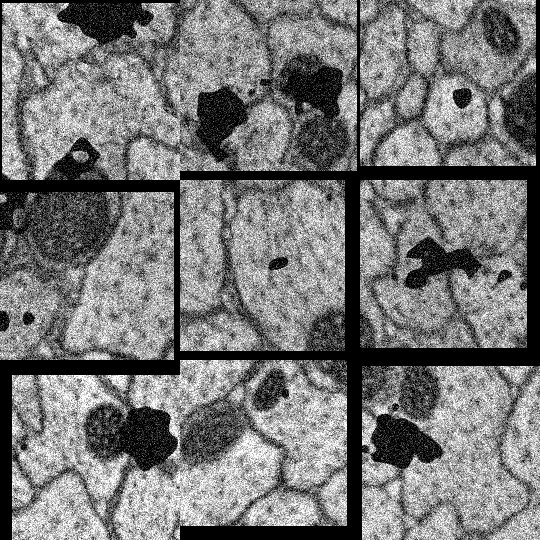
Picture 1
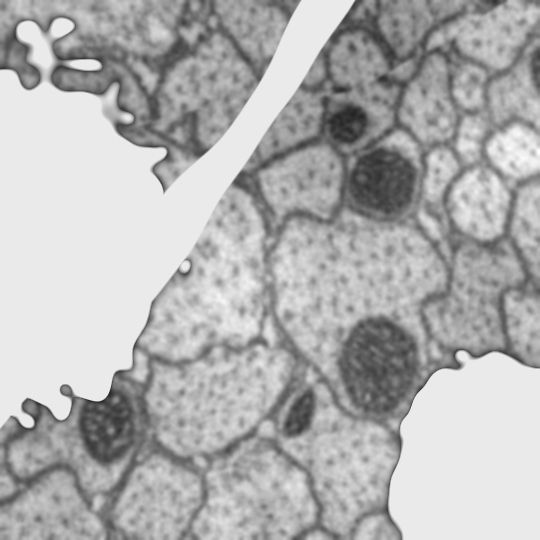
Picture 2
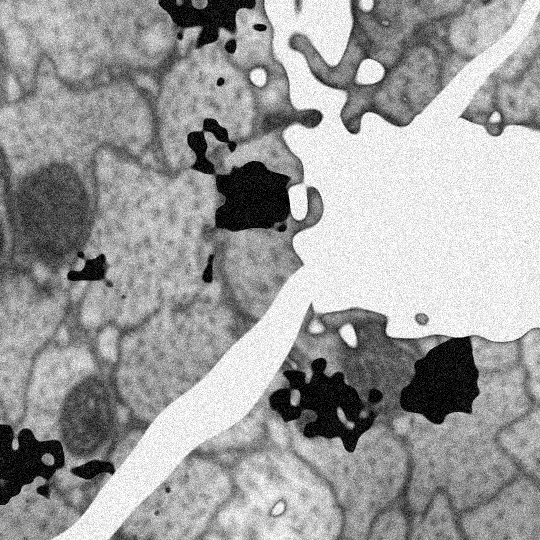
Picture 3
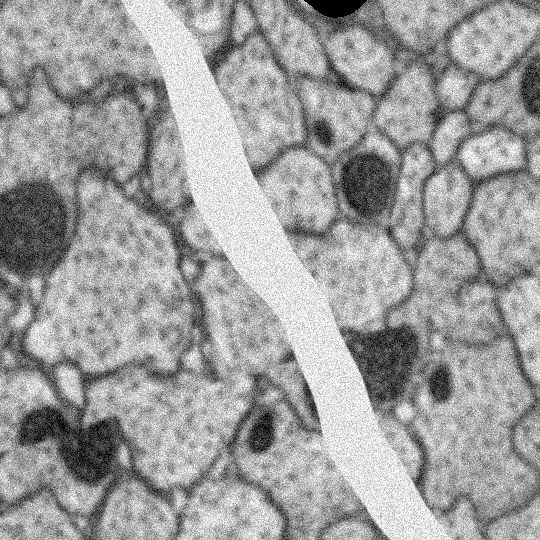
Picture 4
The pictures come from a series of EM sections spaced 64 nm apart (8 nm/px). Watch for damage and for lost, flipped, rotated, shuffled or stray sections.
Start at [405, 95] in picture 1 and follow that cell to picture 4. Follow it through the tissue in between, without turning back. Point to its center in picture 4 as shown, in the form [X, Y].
[452, 130]

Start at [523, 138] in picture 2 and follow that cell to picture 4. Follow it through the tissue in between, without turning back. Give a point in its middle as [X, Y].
[489, 154]

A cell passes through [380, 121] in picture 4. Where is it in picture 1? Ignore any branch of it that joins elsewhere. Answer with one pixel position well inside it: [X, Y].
[381, 66]

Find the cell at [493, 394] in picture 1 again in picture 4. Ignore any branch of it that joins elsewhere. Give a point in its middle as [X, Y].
[470, 397]

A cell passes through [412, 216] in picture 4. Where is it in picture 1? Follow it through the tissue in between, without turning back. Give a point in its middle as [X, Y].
[377, 120]

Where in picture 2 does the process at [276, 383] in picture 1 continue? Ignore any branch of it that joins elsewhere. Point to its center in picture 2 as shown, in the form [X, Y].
[358, 466]

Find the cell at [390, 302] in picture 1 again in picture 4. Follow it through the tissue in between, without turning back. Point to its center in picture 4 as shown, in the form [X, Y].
[438, 271]

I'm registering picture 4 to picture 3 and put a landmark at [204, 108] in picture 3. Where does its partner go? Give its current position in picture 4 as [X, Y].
[257, 101]

